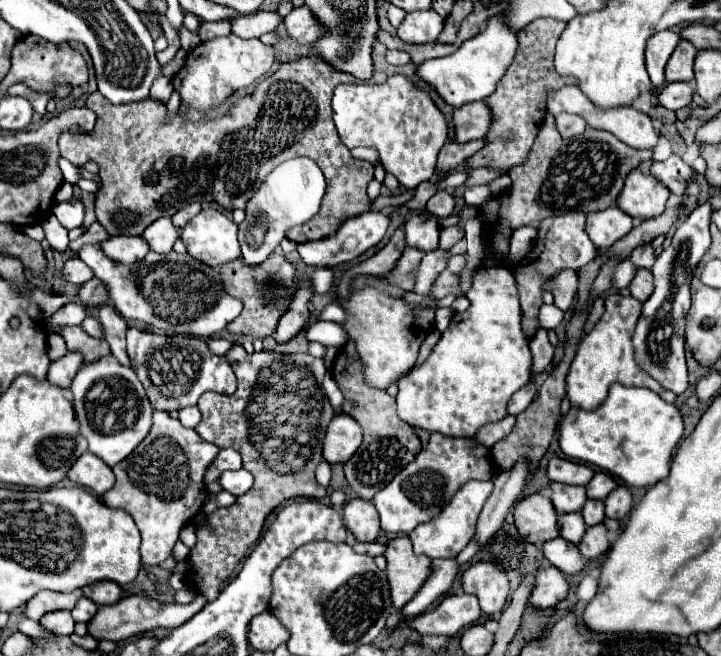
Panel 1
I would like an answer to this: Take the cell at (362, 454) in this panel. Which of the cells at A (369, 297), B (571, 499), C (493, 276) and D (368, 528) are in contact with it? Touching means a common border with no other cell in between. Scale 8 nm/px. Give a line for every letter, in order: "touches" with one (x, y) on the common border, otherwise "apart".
A: touches (363, 366)
B: apart
C: touches (400, 416)
D: touches (362, 498)

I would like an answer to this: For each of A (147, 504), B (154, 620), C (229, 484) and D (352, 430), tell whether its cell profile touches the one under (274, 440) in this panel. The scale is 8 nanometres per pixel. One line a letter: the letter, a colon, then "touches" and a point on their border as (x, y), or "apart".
A: touches (206, 439)
B: touches (203, 596)
C: touches (251, 485)
D: touches (325, 435)

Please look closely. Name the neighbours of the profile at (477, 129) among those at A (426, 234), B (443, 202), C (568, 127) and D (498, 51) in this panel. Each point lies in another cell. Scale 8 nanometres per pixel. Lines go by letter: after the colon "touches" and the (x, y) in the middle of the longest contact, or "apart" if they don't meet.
A: apart
B: apart
C: apart
D: touches (467, 103)

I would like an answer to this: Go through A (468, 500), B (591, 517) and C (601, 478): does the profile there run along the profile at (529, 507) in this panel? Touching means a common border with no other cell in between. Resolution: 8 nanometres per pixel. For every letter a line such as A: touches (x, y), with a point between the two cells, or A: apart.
A: apart
B: apart
C: apart

